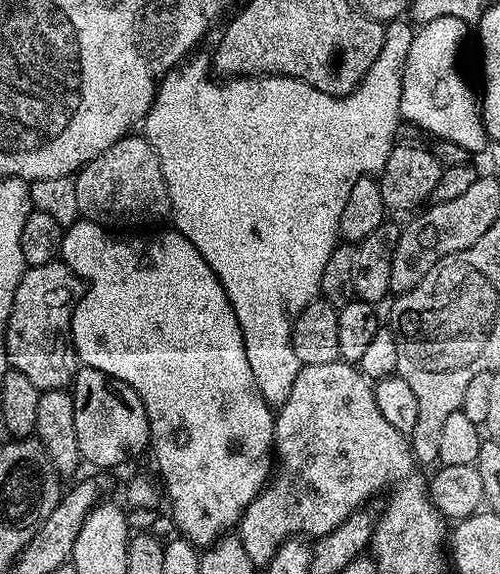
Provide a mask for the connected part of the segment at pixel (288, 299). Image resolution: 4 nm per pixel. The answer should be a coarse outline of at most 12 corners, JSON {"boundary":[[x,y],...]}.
{"boundary":[[415,26],[346,97],[162,78],[173,228],[236,311],[260,395],[300,362],[352,183],[396,144]]}

